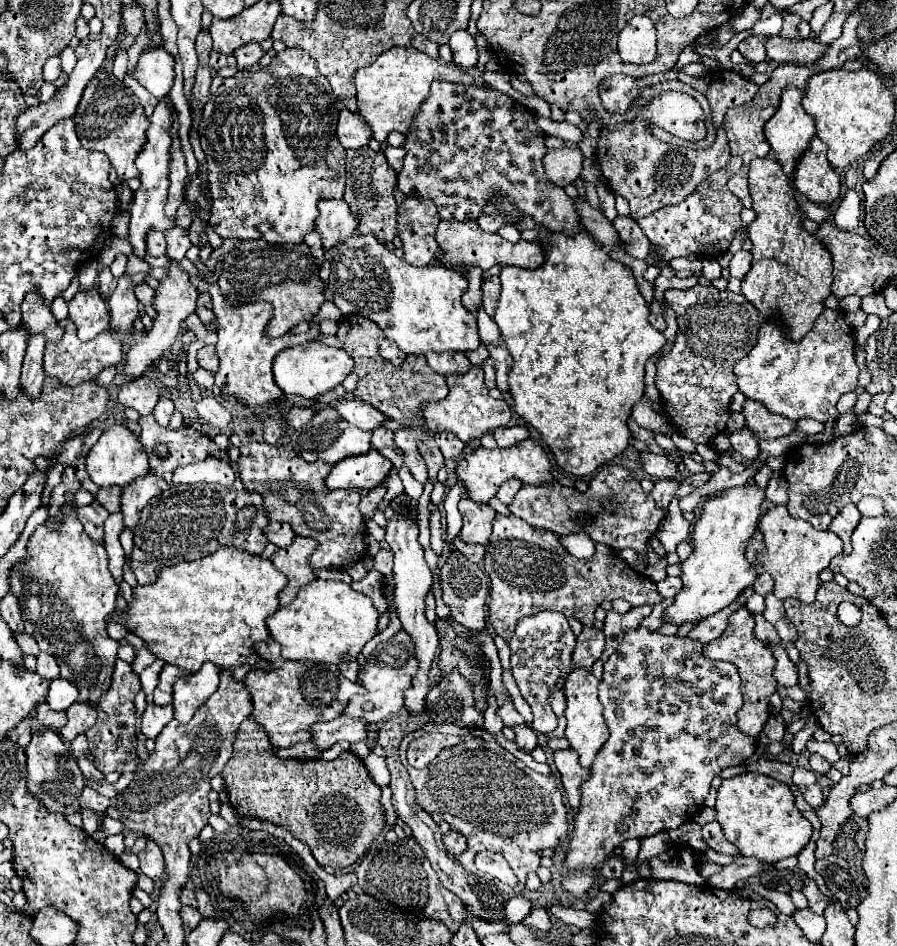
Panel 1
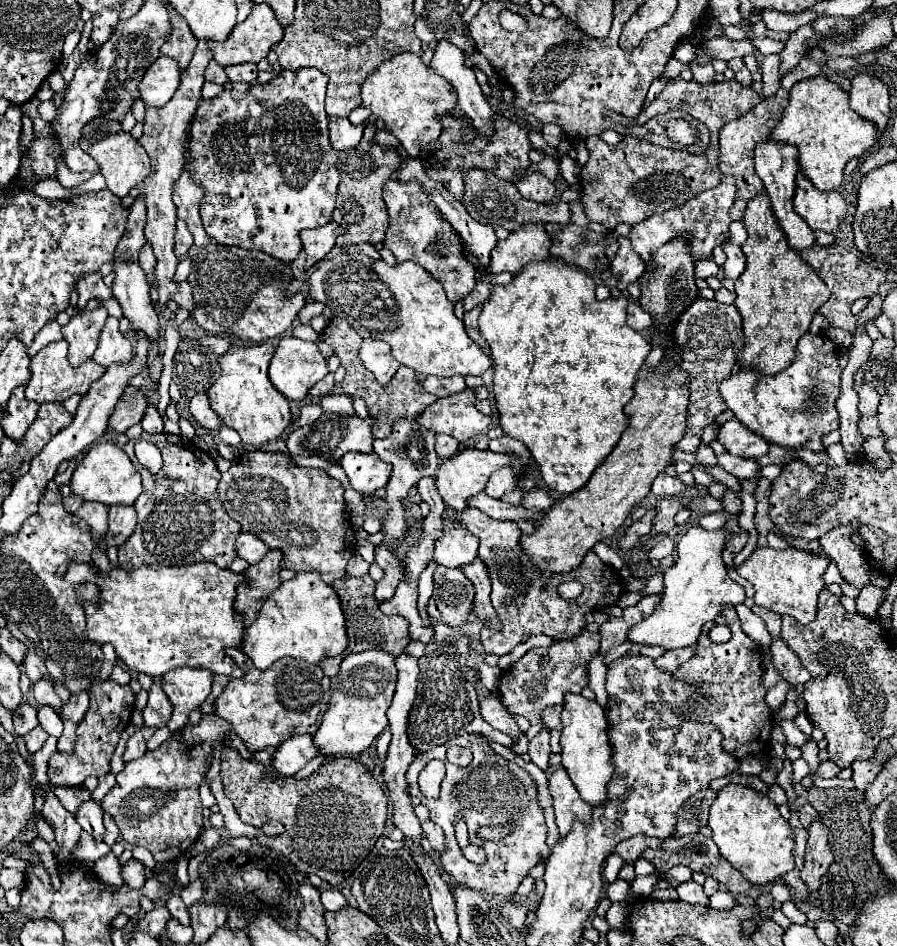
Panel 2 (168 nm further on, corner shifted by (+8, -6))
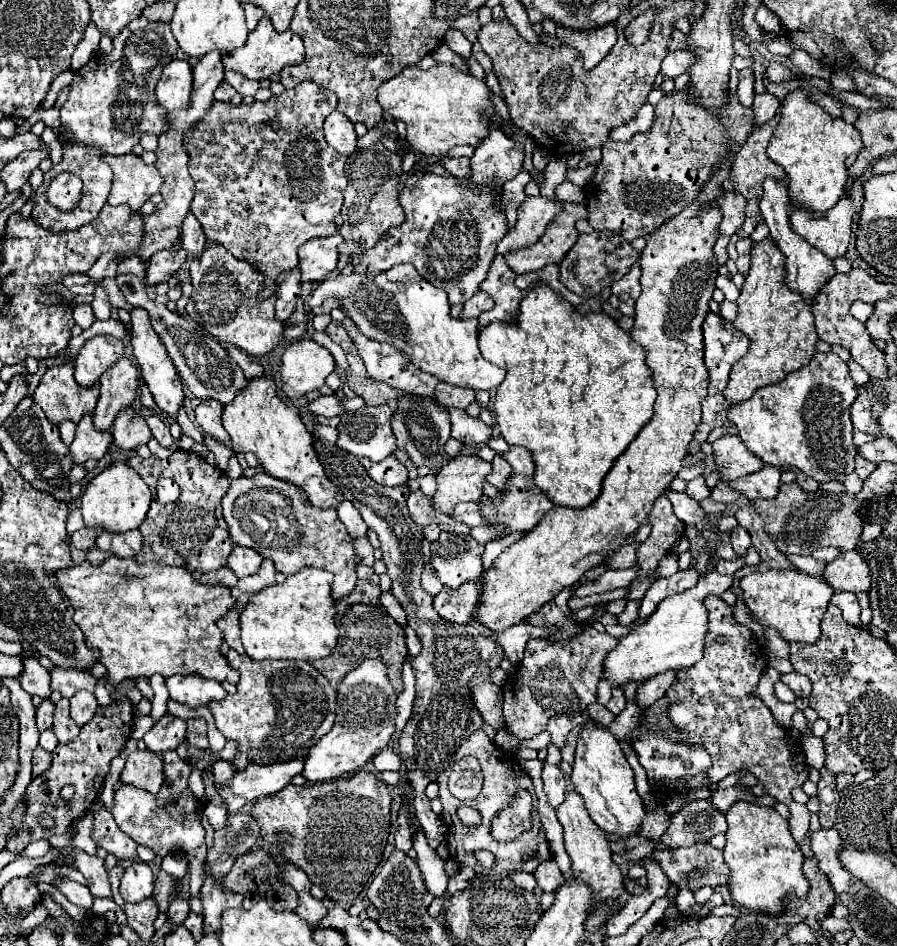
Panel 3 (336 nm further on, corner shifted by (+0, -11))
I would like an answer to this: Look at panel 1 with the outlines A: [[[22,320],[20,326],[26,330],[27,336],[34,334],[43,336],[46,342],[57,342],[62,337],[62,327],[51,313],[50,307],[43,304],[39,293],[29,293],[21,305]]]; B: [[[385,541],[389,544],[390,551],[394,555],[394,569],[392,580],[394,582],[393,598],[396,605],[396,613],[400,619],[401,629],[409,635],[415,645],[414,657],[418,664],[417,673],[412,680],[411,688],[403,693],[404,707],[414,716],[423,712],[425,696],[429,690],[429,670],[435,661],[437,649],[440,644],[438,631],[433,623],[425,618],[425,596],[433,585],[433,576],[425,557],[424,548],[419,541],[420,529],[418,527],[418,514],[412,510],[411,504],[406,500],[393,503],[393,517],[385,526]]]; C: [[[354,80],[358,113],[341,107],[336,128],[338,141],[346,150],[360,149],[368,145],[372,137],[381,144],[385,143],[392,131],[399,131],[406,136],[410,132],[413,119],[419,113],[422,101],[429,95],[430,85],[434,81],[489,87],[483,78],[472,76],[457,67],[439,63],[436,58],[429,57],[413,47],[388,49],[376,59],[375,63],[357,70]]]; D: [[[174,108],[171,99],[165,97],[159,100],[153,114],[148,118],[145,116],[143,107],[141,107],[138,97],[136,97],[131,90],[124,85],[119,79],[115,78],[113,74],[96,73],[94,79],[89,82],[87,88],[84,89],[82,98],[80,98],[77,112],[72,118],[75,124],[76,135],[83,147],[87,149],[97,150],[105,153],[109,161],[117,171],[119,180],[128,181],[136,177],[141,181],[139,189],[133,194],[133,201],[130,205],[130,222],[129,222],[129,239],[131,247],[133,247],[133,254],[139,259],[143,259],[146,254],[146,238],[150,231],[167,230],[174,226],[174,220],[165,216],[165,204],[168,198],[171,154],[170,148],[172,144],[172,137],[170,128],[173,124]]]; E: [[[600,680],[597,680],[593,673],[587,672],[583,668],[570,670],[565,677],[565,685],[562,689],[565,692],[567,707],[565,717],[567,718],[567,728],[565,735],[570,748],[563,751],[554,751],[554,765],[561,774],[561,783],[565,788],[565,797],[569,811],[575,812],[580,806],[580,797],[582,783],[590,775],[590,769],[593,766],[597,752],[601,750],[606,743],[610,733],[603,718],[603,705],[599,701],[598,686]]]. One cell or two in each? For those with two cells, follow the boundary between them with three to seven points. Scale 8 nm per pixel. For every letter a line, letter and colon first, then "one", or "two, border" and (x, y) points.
A: one
B: one
C: two, border (357, 115), (370, 126), (373, 136)
D: two, border (148, 117), (146, 141), (135, 160), (135, 166), (139, 174), (138, 177)
E: two, border (569, 748), (572, 748), (577, 754), (578, 762), (589, 769)

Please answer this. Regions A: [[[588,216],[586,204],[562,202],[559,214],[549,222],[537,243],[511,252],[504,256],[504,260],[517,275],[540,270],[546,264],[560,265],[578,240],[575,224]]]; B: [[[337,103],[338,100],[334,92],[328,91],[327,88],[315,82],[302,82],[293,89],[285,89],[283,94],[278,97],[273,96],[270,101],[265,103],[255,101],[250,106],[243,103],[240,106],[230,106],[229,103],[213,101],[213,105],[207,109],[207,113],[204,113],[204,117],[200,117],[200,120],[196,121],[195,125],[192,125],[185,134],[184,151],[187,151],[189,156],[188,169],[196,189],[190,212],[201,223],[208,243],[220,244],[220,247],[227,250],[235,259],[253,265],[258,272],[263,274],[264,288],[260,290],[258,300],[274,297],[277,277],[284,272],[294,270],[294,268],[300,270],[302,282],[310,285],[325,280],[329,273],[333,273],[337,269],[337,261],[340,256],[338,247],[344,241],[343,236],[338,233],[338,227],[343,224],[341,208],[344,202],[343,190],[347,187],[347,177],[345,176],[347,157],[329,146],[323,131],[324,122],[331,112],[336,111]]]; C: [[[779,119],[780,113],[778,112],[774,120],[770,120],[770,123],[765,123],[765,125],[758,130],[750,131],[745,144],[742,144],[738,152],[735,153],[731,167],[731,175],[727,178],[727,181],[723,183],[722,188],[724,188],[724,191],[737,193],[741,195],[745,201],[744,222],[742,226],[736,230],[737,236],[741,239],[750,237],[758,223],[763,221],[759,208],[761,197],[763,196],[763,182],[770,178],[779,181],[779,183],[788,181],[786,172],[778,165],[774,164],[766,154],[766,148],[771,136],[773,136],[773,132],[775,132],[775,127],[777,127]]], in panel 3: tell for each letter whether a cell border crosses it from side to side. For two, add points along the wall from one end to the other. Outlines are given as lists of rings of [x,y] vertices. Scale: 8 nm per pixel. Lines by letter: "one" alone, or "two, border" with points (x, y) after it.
A: one
B: two, border (337, 233), (312, 237), (305, 242), (297, 250), (298, 267)
C: one

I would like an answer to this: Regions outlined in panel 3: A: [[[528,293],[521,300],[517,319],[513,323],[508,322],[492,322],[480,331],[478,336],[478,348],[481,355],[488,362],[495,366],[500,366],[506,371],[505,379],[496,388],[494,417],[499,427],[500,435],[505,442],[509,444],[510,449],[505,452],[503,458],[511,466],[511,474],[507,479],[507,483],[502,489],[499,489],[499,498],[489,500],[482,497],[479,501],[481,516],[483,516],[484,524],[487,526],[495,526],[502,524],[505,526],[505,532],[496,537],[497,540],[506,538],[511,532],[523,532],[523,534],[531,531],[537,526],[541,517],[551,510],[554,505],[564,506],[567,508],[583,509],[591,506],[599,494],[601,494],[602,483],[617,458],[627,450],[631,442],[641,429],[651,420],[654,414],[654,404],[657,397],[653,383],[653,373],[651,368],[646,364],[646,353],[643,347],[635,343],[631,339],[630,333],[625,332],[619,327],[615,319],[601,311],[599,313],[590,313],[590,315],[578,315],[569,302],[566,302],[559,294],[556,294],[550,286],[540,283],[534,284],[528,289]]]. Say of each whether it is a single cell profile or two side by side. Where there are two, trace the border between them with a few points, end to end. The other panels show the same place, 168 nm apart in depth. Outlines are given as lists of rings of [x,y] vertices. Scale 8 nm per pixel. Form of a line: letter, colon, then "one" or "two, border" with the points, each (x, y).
A: two, border (510, 446), (520, 445), (530, 454), (534, 466), (532, 481), (553, 505)

